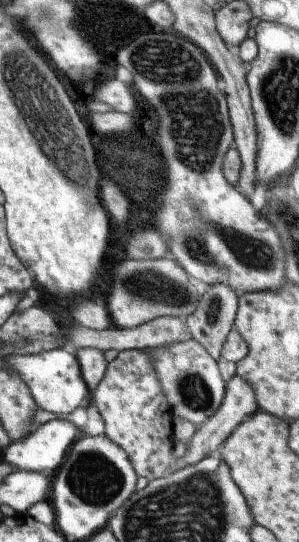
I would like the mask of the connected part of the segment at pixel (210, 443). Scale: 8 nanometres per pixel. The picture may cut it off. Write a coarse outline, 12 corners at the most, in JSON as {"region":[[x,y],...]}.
{"region":[[238,375],[226,403],[198,428],[176,468],[218,454],[232,432],[257,413],[254,389]]}

